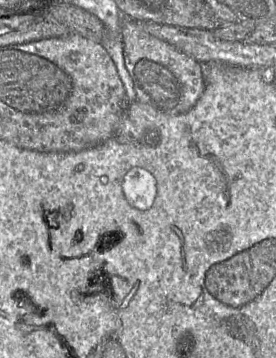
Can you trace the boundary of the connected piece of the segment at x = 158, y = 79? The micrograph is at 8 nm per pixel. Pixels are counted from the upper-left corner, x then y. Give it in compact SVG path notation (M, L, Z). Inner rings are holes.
M123 17L120 28L125 66L135 88L135 101L168 114L183 114L204 91L201 64L169 43L148 34L137 20Z

